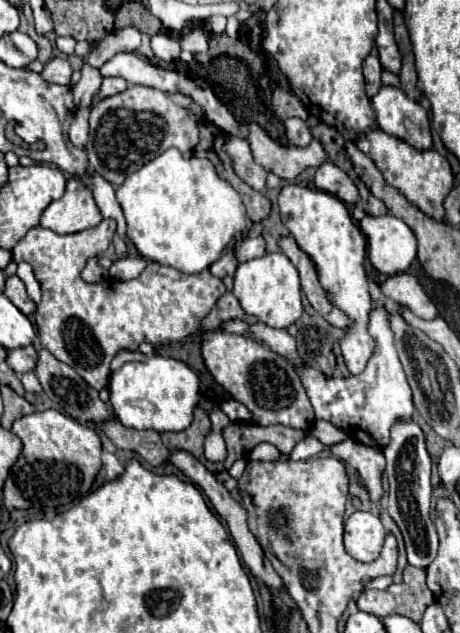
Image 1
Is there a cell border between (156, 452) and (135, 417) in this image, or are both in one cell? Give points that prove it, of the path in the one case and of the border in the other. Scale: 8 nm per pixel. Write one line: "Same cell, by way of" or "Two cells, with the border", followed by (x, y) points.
Two cells, with the border (116, 419), (119, 419), (119, 422), (127, 428), (155, 430), (155, 432), (159, 432), (161, 435)

